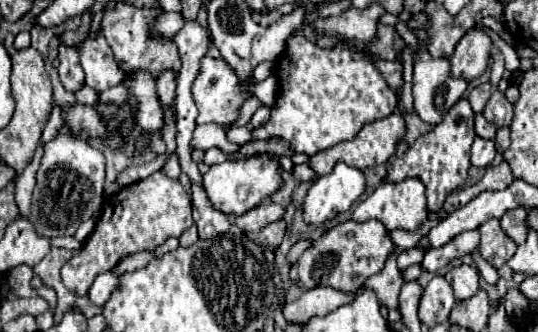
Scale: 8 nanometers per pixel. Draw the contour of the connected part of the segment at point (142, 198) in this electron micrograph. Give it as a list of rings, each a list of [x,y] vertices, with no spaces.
[[[159,169],[143,181],[123,187],[119,193],[111,195],[105,201],[95,231],[85,239],[83,249],[63,265],[63,283],[69,291],[77,295],[87,295],[93,279],[103,271],[111,271],[125,255],[151,251],[157,245],[163,245],[169,237],[179,237],[191,225],[193,219],[189,195],[177,179],[167,177],[163,169]]]

